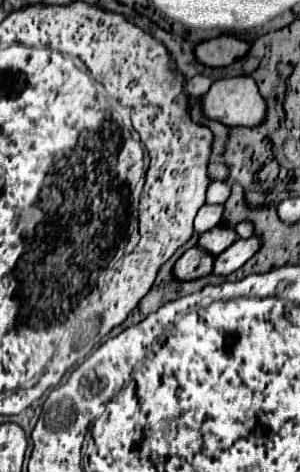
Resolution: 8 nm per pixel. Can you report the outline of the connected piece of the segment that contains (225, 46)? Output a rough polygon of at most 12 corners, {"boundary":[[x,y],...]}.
{"boundary":[[216,37],[196,47],[208,67],[226,67],[250,51],[236,37]]}

